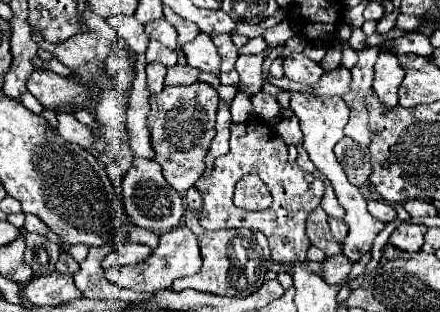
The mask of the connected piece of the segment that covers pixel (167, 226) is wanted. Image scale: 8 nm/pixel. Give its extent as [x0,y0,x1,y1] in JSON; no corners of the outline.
[122,158,184,234]

